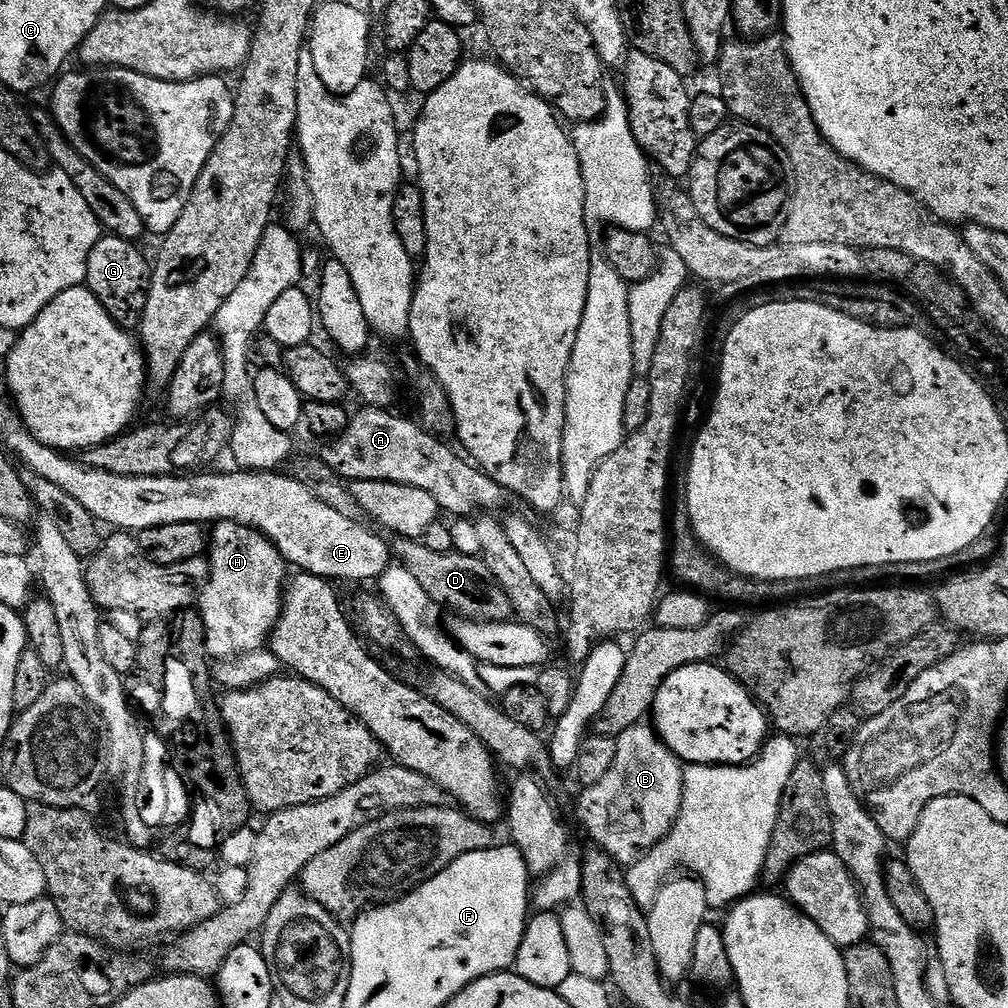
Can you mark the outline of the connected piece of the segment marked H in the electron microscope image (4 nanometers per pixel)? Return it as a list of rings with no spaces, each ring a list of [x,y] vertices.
[[[221,520],[211,529],[206,559],[210,565],[208,581],[200,589],[198,613],[204,620],[209,657],[228,662],[261,651],[284,613],[288,561],[258,529],[233,520]]]

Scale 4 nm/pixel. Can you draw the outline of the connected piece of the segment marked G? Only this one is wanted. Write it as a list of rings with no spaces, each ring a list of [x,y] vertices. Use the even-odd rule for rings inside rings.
[[[104,234],[94,246],[94,250],[90,250],[88,259],[86,286],[121,326],[139,325],[140,318],[146,310],[148,291],[152,285],[152,264],[149,257],[147,260],[136,247],[131,240]]]

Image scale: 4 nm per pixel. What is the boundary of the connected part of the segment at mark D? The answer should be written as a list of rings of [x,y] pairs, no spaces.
[[[403,538],[393,539],[390,547],[398,560],[404,563],[405,570],[413,576],[409,577],[416,587],[426,590],[428,599],[433,605],[441,604],[442,607],[456,612],[452,614],[474,620],[502,622],[513,619],[512,603],[506,590],[502,590],[498,578],[490,574],[490,570],[479,555],[467,556],[464,552],[455,550],[438,553],[428,549],[420,540]]]

